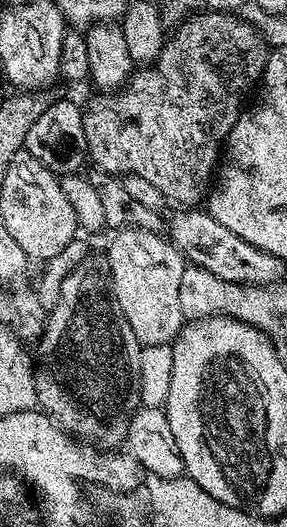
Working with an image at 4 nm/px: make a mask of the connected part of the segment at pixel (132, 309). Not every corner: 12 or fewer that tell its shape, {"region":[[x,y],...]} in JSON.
{"region":[[117,230],[108,271],[136,340],[171,344],[184,255],[163,234]]}

